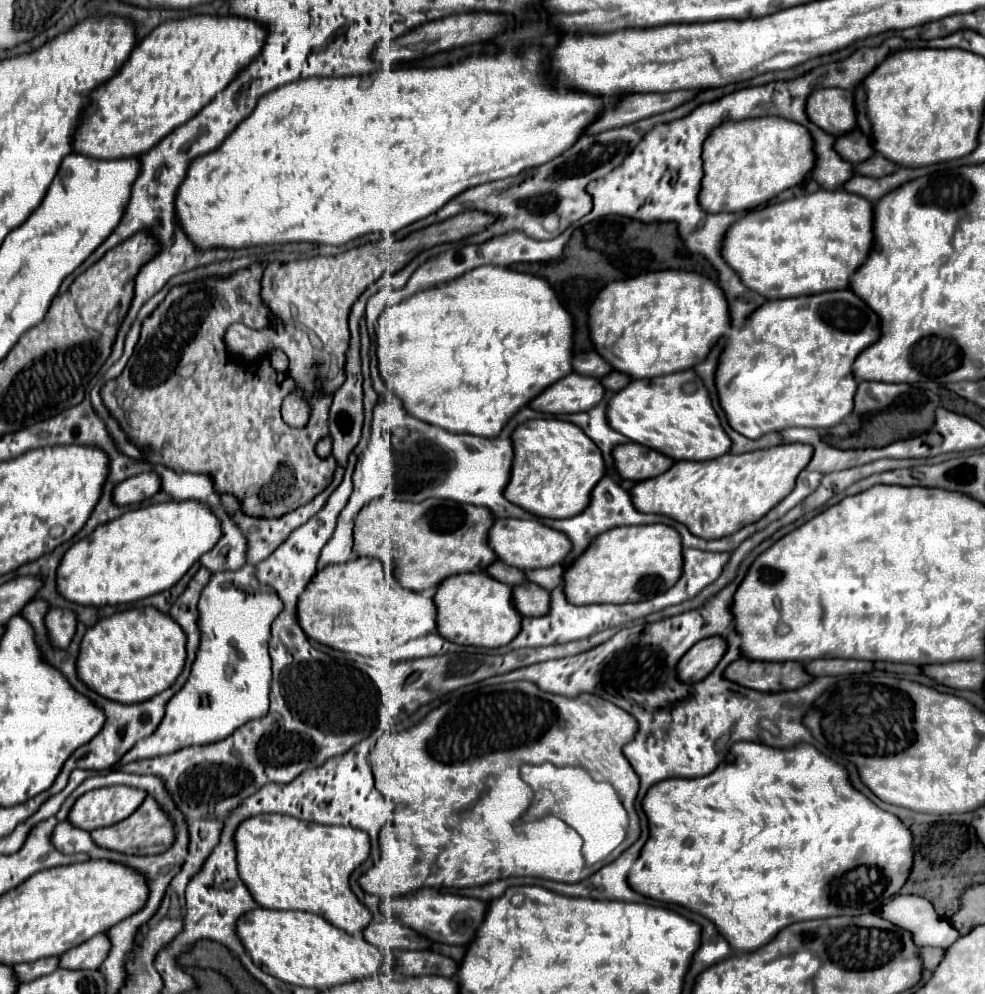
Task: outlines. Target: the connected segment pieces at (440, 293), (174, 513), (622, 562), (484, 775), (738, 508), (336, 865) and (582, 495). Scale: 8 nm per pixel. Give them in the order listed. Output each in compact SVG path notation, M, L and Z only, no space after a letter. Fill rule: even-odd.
M481 266L481 268L471 270L469 274L463 274L463 278L457 278L453 282L445 282L441 286L435 286L433 290L423 290L421 294L415 294L413 298L407 298L401 304L385 308L381 312L381 316L379 316L379 320L377 320L377 356L379 356L379 370L381 370L383 382L387 384L387 388L393 394L397 394L397 398L401 398L405 410L411 416L415 416L419 420L425 420L425 422L429 422L433 426L445 428L449 432L495 438L501 432L501 428L505 426L505 422L517 410L527 406L537 394L541 394L545 388L549 388L553 382L557 382L565 374L573 372L573 368L571 368L571 358L573 358L573 318L559 304L553 288L543 278L513 272L513 270L509 270L509 267Z
M163 502L129 510L75 542L57 568L57 592L81 606L131 604L171 588L221 536L219 520L201 502Z
M665 524L623 526L607 530L581 558L563 572L563 590L569 602L641 602L669 590L681 576L683 566L681 538L675 528Z
M509 682L509 684L495 684L495 686L487 686L487 688L481 688L477 692L469 692L469 694L463 694L463 696L453 696L449 698L447 702L443 702L441 706L433 708L419 724L403 730L403 732L397 732L393 734L393 742L389 744L387 748L387 738L379 740L371 752L369 752L369 764L371 764L371 770L373 770L373 776L375 776L375 786L377 790L389 800L393 802L393 810L395 810L395 834L397 834L397 842L399 842L399 860L385 860L383 862L383 852L381 852L381 858L363 874L359 876L359 886L369 892L369 894L375 894L379 898L389 898L389 896L405 896L409 892L415 892L423 886L431 886L431 888L467 888L467 886L481 886L481 884L487 884L487 882L493 882L493 880L501 880L501 878L509 878L509 876L537 876L537 878L547 878L547 880L557 880L557 882L567 882L567 884L573 884L573 882L579 882L587 876L591 876L595 870L599 870L601 866L613 862L623 850L627 850L637 838L639 838L639 816L635 812L635 798L637 798L637 792L639 792L639 778L635 774L635 770L631 768L631 764L627 762L627 758L623 756L621 748L633 740L637 732L637 720L621 710L619 706L607 702L607 700L601 700L601 696L593 696L593 694L579 694L577 698L565 698L565 696L557 696L557 694L549 694L549 692L543 692L537 684L533 682ZM541 762L551 762L555 766L581 766L589 772L589 776L597 782L609 782L615 790L617 790L617 796L621 800L621 804L625 804L625 810L629 814L629 834L625 836L625 842L621 842L621 846L617 846L617 850L613 850L613 854L609 854L609 858L597 862L595 866L583 866L583 856L581 856L581 836L575 834L563 820L559 820L557 816L545 816L541 820L523 820L523 816L517 820L517 822L507 822L503 818L503 808L501 808L501 794L507 794L509 792L509 784L521 784L521 796L533 796L535 798L535 792L531 790L531 786L527 782L523 782L523 778L519 776L519 768L523 764L541 764Z
M779 444L747 454L723 454L705 462L679 460L667 472L637 482L629 494L637 510L669 516L685 524L693 536L713 540L765 516L793 490L797 474L809 464L811 456L813 448L805 444Z
M257 814L253 818L247 818L235 830L235 844L237 844L239 876L241 880L245 880L247 890L253 894L253 900L259 906L273 908L273 910L313 912L349 934L359 934L371 922L369 910L357 900L357 896L349 890L347 884L351 872L369 858L371 844L365 832L357 828L345 828L345 826L325 826L313 822L309 824L281 814Z
M555 418L527 420L515 428L511 440L515 460L503 492L509 502L543 518L571 518L585 510L593 484L605 474L605 464L599 448L579 426Z

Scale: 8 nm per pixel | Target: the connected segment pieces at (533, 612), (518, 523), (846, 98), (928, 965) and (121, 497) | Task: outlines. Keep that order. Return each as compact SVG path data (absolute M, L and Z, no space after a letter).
M533 582L513 586L513 602L521 616L543 616L549 610L549 592Z
M495 518L489 530L489 546L499 562L517 566L519 570L535 570L561 564L571 550L571 542L563 532L543 526L537 520L519 520L519 518Z
M815 90L813 94L809 94L805 112L815 126L819 126L831 136L841 136L857 126L851 90Z
M931 946L921 948L919 954L921 954L923 970L929 970L929 972L933 972L937 968L937 964L941 962L941 958L943 958L943 950L941 948L931 948Z
M153 472L131 476L131 478L127 478L115 486L113 502L117 502L117 506L143 502L143 500L151 498L155 492L159 492L159 486L161 486L161 480Z

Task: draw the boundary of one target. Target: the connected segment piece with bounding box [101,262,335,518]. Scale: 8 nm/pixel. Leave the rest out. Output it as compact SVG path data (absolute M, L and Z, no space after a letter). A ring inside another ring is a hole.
M255 262L229 278L207 278L197 284L171 288L167 298L141 324L141 336L133 356L115 380L105 382L105 386L101 388L101 400L109 414L119 422L129 442L147 452L147 456L143 458L145 462L163 464L175 472L181 470L205 474L213 480L219 494L233 494L235 498L239 498L241 510L247 516L277 518L311 502L331 482L335 460L331 456L321 460L315 454L315 444L329 432L327 422L331 396L317 396L311 400L311 418L307 426L287 426L281 416L281 404L283 398L297 388L295 382L287 372L277 372L272 368L267 354L245 365L236 362L223 342L225 332L233 322L245 322L245 326L255 330L267 326L267 318L271 318L271 312L259 298L263 268L265 264ZM189 364L195 364L193 374L189 378L181 378L175 370ZM117 388L125 390L129 398L117 402L113 396Z

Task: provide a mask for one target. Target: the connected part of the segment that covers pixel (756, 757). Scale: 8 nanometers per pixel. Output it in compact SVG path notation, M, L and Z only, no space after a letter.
M737 742L729 748L729 754L721 762L721 766L713 770L713 774L707 774L705 778L691 778L691 780L669 778L665 782L657 782L657 786L649 788L649 794L645 794L641 806L643 812L647 814L649 838L641 848L641 858L637 858L633 870L629 870L629 886L633 886L633 890L637 890L647 898L679 904L709 918L733 950L743 950L743 952L757 950L767 942L771 942L781 928L793 922L801 922L809 918L829 918L829 916L845 916L845 914L855 916L855 914L875 912L903 888L913 866L913 846L911 846L913 836L909 828L897 816L881 810L869 798L857 792L849 782L847 770L835 760L821 754L811 744L791 746L791 750L777 750L761 742Z

